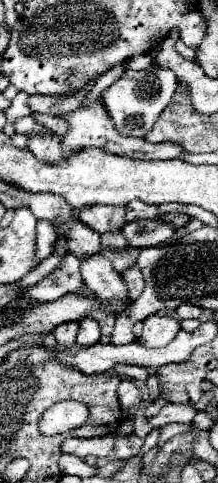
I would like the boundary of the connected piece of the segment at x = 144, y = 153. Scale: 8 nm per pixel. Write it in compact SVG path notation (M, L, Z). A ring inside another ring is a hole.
M97 98L91 106L83 106L81 110L73 110L69 114L61 114L59 118L63 118L67 122L67 132L63 134L63 154L69 154L71 150L81 150L81 146L93 146L93 148L103 148L103 150L113 150L113 154L127 154L131 158L143 158L143 160L159 160L159 158L181 158L183 154L187 154L183 150L183 146L173 144L173 142L161 142L161 144L153 144L153 142L145 142L145 138L125 138L121 136L115 126L113 120L103 104L101 98Z

